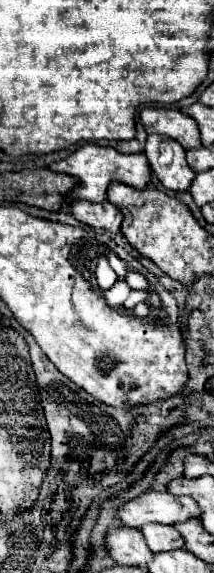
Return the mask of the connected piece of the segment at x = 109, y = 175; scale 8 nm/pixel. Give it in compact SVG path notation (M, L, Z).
M86 143L82 145L80 149L76 149L70 157L66 157L64 161L58 161L58 163L52 163L50 165L52 171L58 171L58 173L66 173L66 175L72 175L76 179L82 181L82 185L70 193L70 201L74 199L88 199L92 203L100 203L106 199L106 189L112 181L120 181L124 185L130 185L134 189L144 189L150 181L150 165L148 165L148 159L144 153L136 153L136 155L124 155L124 153L118 153L116 149L112 147L102 147L102 145L96 145L96 143Z

